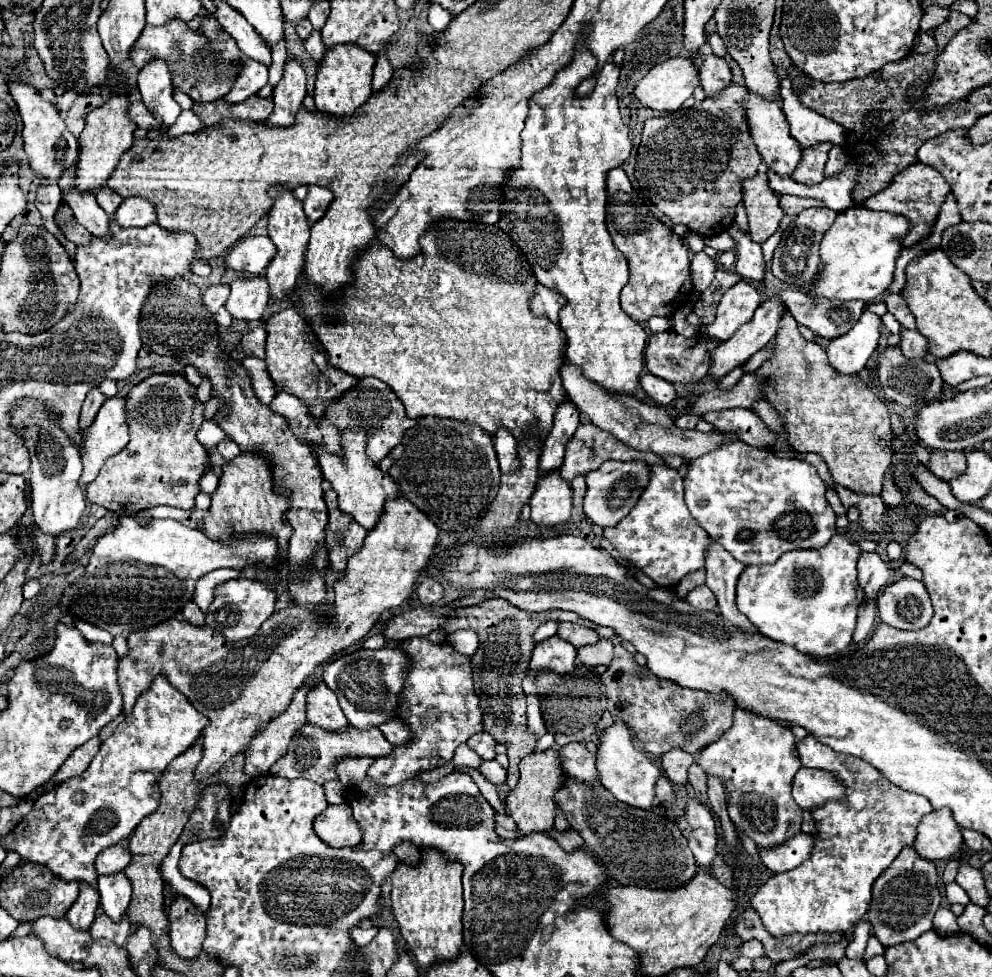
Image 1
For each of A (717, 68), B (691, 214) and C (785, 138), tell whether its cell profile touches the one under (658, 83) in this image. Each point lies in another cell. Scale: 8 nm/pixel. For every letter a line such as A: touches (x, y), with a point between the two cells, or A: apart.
A: touches (698, 74)
B: touches (670, 112)
C: apart

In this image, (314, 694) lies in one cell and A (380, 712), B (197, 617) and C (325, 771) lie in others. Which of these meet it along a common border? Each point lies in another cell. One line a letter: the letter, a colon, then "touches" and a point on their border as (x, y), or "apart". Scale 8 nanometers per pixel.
A: touches (337, 700)
B: apart
C: touches (326, 728)

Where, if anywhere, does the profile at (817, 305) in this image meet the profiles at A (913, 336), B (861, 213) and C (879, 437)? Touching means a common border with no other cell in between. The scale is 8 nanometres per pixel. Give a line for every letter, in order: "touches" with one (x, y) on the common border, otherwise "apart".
A: apart
B: touches (835, 299)
C: touches (792, 315)

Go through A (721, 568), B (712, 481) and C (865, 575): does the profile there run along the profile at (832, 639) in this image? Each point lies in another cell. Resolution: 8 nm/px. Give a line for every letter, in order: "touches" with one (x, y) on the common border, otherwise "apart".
A: touches (738, 608)
B: touches (790, 550)
C: touches (856, 577)

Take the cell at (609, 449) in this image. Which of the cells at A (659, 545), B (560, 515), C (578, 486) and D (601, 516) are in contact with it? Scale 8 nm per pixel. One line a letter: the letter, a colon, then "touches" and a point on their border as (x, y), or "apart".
A: touches (658, 464)
B: touches (562, 478)
C: touches (577, 475)
D: touches (617, 460)

